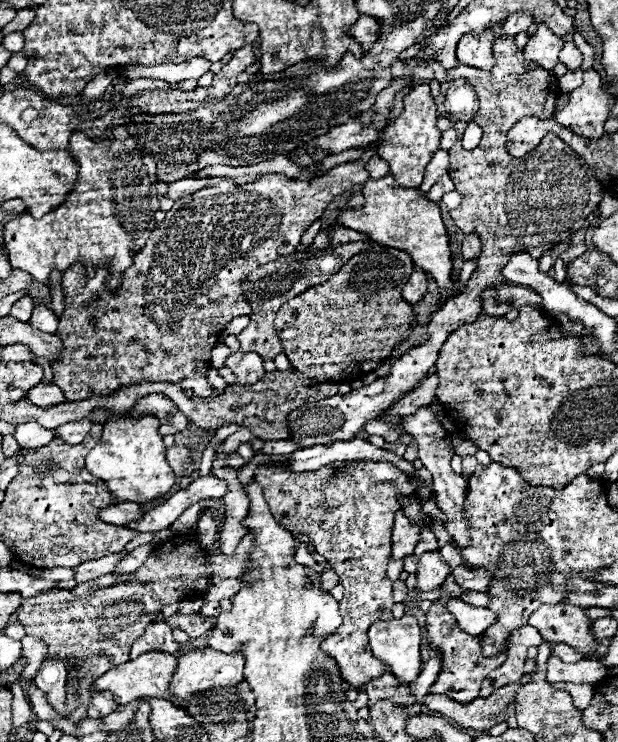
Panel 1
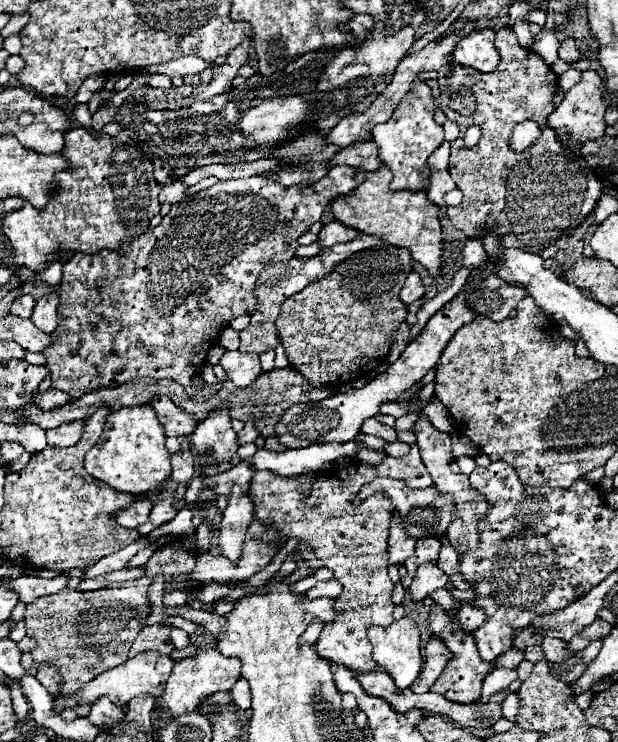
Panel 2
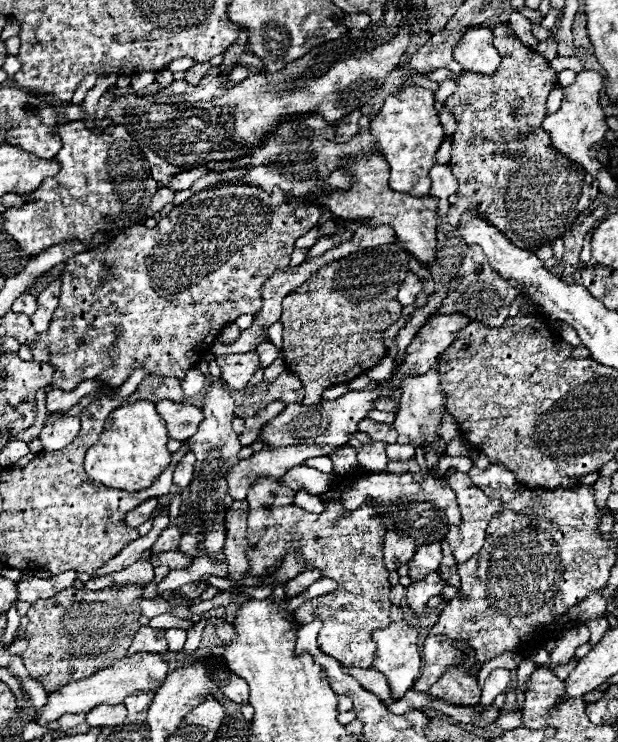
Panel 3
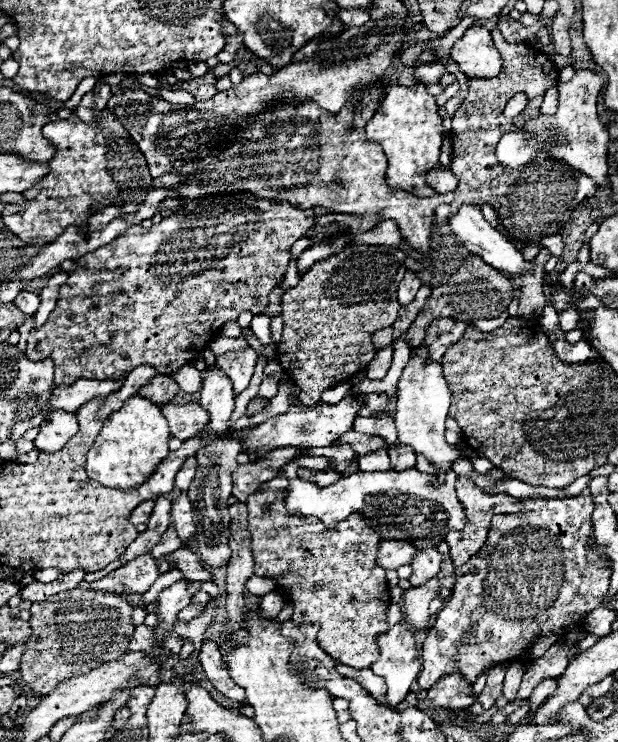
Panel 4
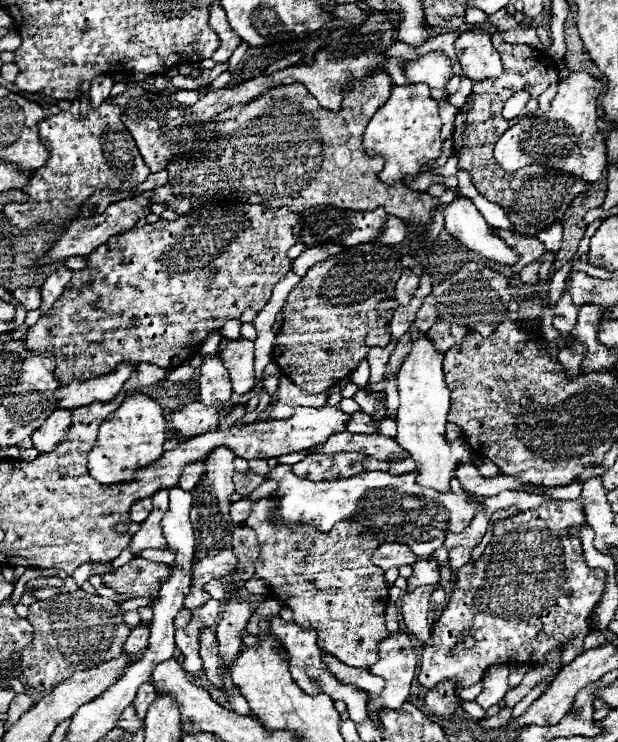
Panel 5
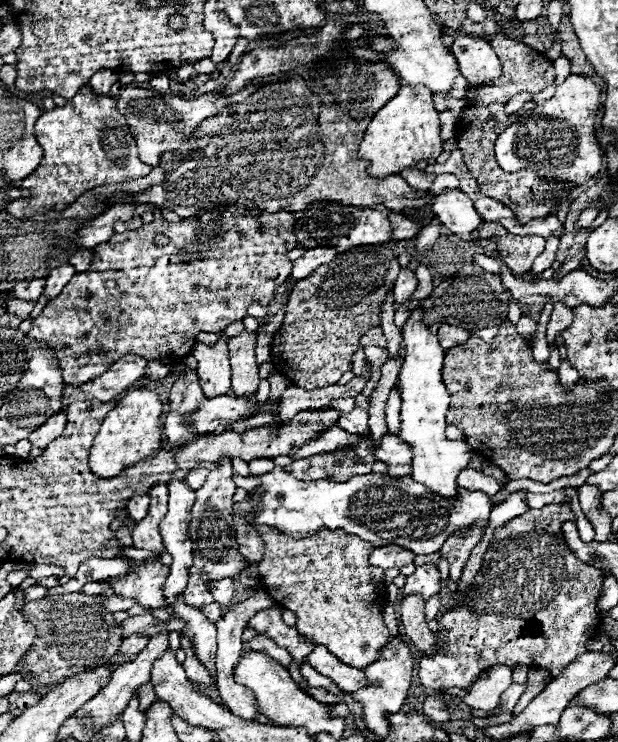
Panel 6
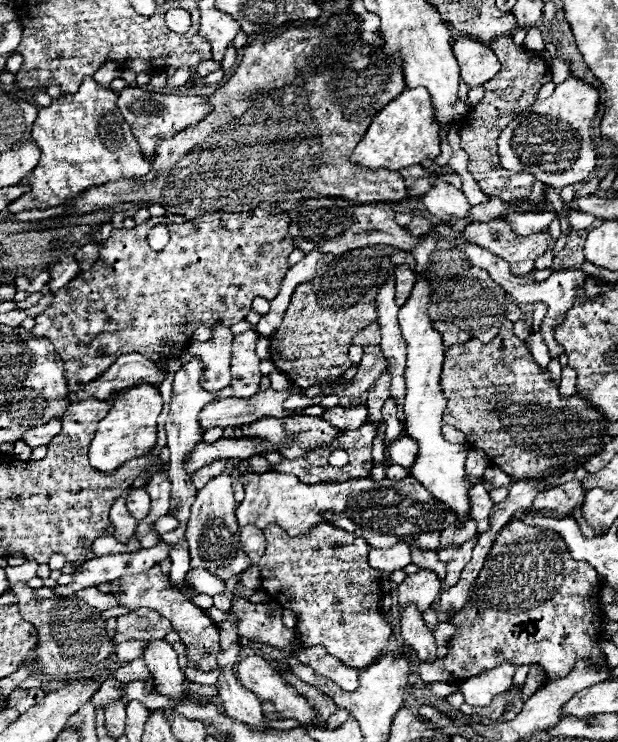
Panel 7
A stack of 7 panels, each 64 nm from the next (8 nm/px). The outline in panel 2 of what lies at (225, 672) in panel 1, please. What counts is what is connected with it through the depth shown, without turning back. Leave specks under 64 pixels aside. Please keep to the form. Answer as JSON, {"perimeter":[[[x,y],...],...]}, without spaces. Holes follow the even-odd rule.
{"perimeter":[[[216,648],[210,650],[200,650],[190,658],[180,660],[168,682],[166,682],[166,690],[160,698],[156,698],[156,706],[162,706],[164,710],[168,710],[174,716],[192,712],[196,708],[198,702],[202,702],[206,696],[214,694],[216,690],[230,690],[238,680],[240,680],[240,660],[238,658],[228,658],[224,654],[220,654]]]}

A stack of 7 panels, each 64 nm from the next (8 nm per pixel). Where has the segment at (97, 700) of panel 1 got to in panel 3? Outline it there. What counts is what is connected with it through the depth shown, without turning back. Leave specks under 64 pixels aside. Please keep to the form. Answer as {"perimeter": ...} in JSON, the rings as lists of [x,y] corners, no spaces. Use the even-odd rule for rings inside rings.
{"perimeter":[[[100,704],[94,706],[88,714],[86,714],[86,722],[90,726],[120,726],[126,720],[126,708],[122,704],[118,706],[108,706],[108,704]]]}

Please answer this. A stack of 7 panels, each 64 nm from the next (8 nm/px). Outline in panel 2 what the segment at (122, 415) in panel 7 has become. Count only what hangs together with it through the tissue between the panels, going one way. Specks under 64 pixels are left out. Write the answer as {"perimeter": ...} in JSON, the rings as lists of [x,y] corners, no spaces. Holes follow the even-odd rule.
{"perimeter":[[[134,406],[112,412],[98,444],[86,452],[84,468],[90,476],[106,482],[116,492],[146,494],[170,480],[170,452],[164,446],[164,428],[150,406]]]}

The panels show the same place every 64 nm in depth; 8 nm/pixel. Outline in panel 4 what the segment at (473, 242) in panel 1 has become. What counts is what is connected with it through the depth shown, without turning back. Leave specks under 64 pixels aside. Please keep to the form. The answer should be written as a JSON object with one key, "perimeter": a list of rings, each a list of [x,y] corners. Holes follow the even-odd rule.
{"perimeter":[[[470,254],[470,256],[466,256],[464,266],[458,268],[458,272],[452,276],[452,280],[446,286],[438,286],[432,290],[430,298],[426,300],[424,308],[420,310],[418,318],[414,320],[414,324],[408,330],[410,346],[416,348],[422,342],[424,330],[428,328],[428,324],[440,316],[464,320],[470,326],[478,326],[482,332],[492,332],[494,328],[498,328],[506,322],[508,304],[510,304],[512,296],[514,296],[514,288],[512,288],[510,280],[504,278],[504,274],[500,274],[492,266],[488,266],[478,254]]]}

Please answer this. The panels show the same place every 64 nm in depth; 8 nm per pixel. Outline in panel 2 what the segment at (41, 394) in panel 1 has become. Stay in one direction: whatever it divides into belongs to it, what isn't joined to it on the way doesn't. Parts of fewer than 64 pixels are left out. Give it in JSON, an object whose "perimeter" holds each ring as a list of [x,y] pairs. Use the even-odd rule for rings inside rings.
{"perimeter":[[[50,388],[42,394],[42,398],[34,398],[34,402],[42,408],[42,410],[50,410],[50,408],[56,408],[56,406],[62,406],[66,402],[72,402],[72,398],[62,392],[62,390],[56,390],[56,388]]]}

